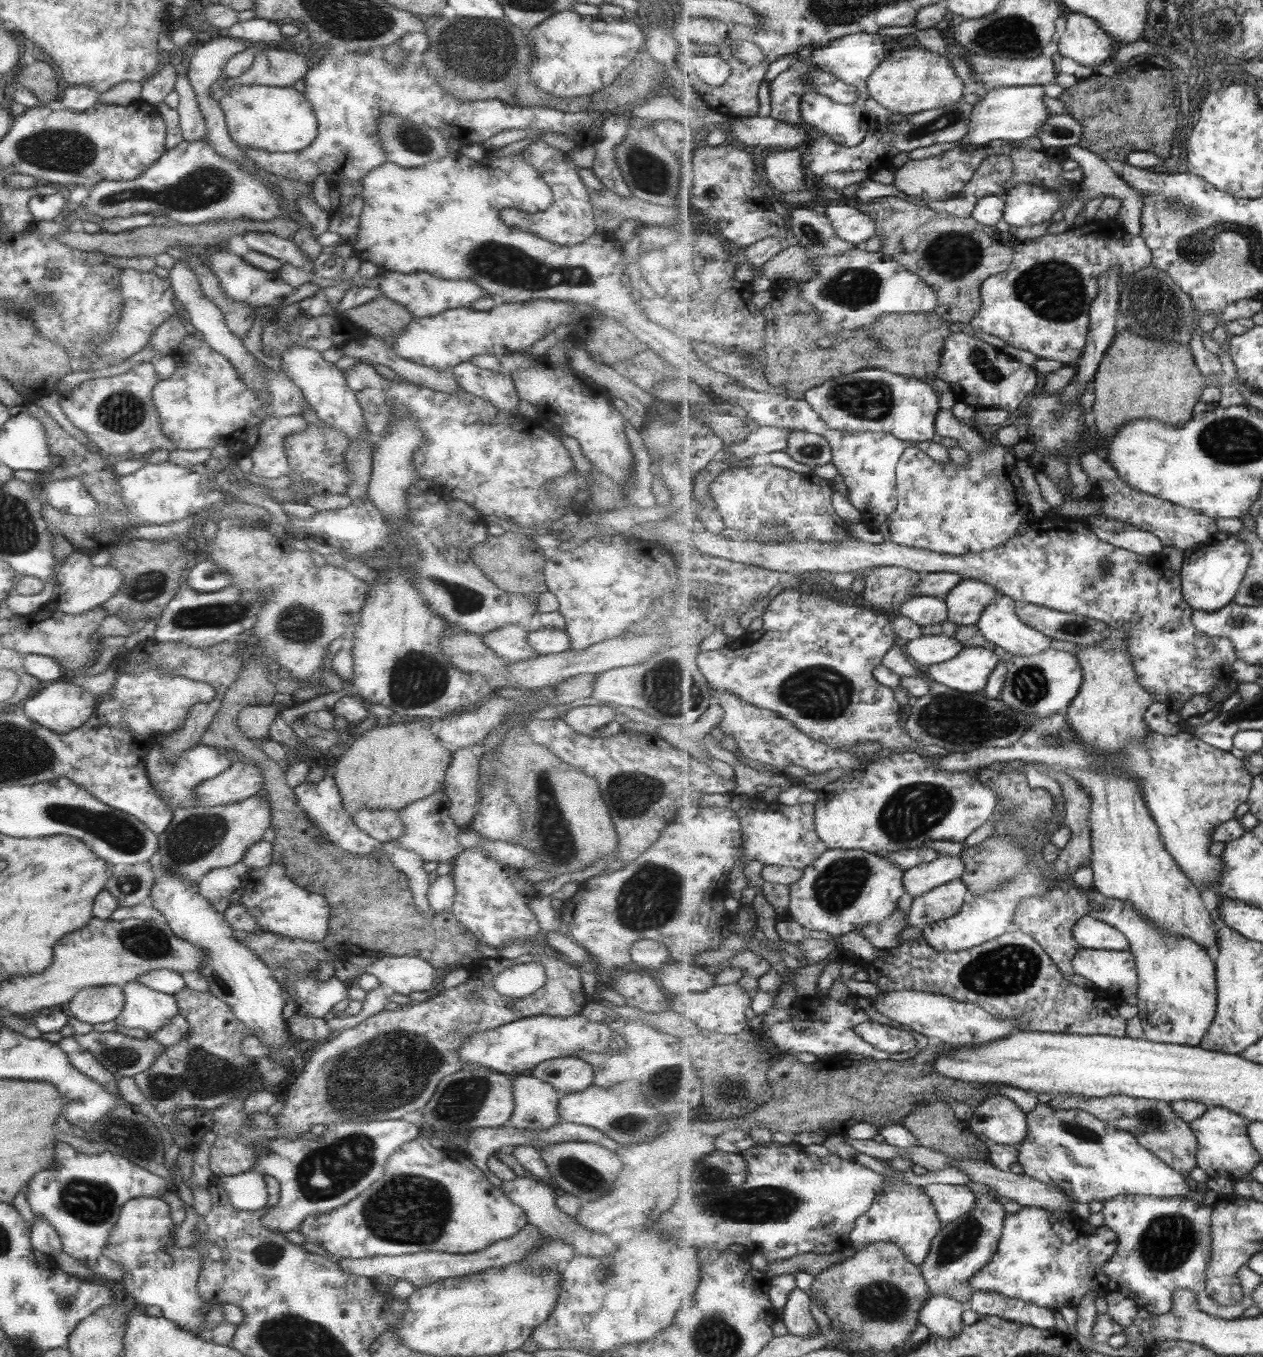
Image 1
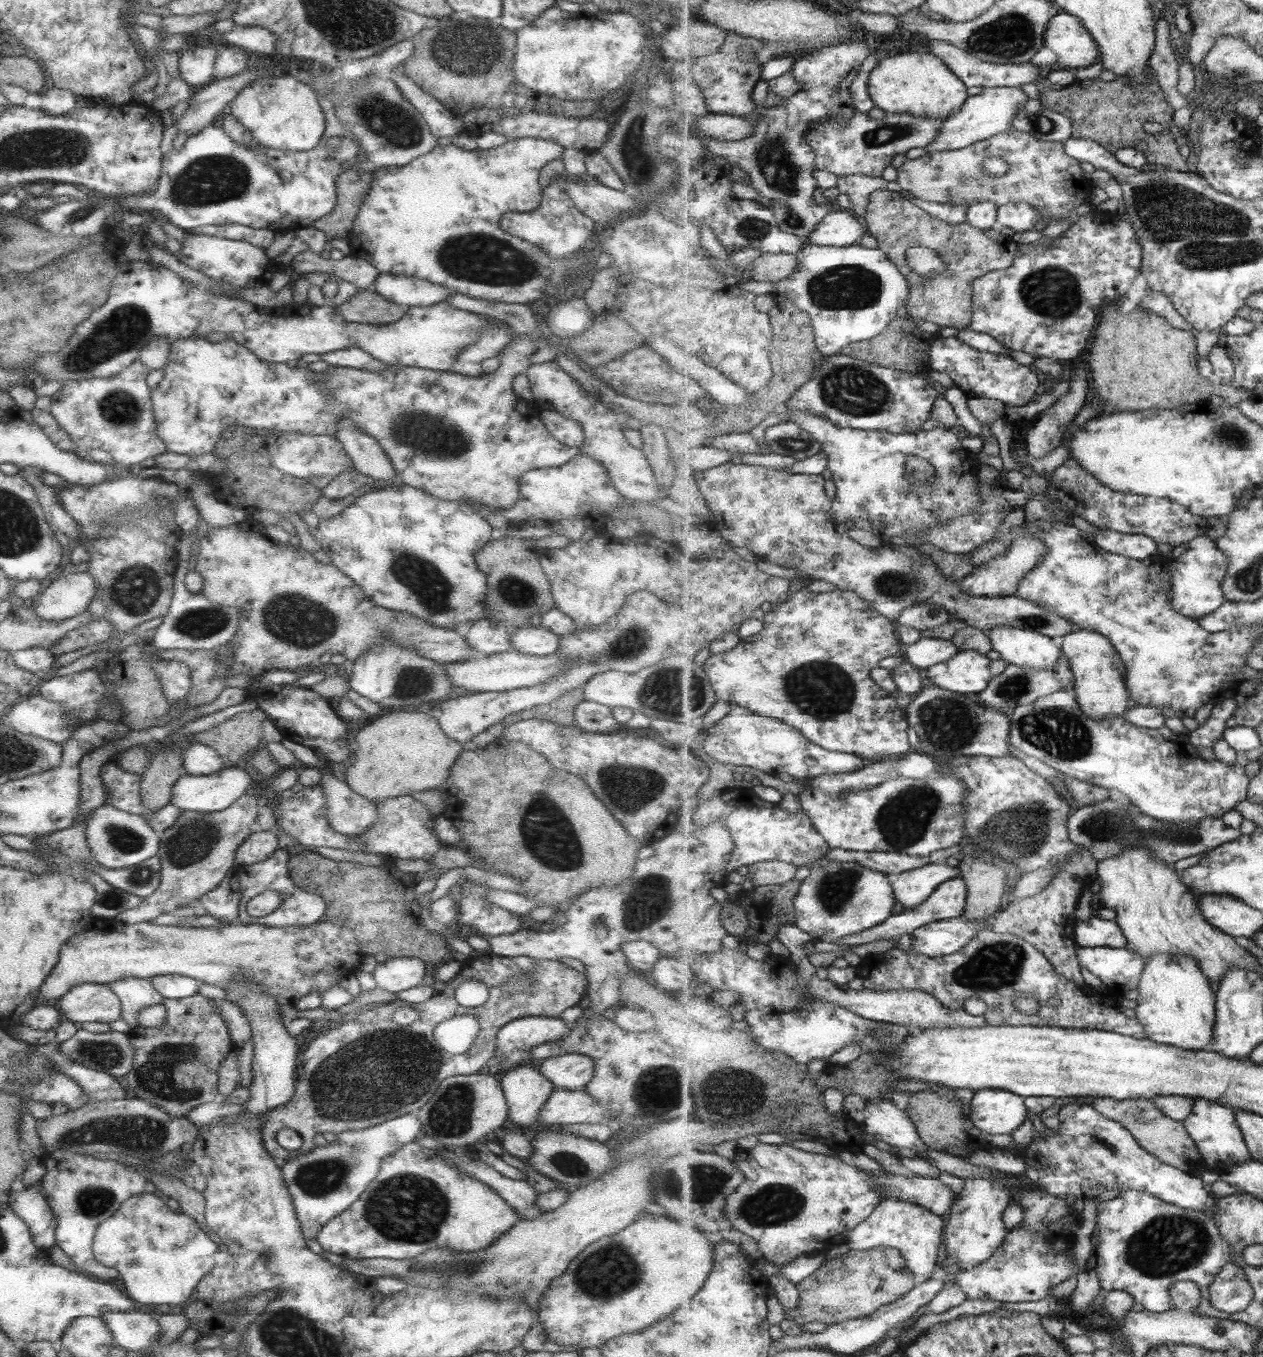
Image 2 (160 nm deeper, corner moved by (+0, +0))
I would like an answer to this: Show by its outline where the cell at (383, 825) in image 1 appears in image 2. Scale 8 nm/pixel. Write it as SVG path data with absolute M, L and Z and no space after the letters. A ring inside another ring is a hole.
M329 771L320 773L327 825L341 835L363 834L375 822L377 807L367 798L354 794L338 773L332 773L332 776Z

